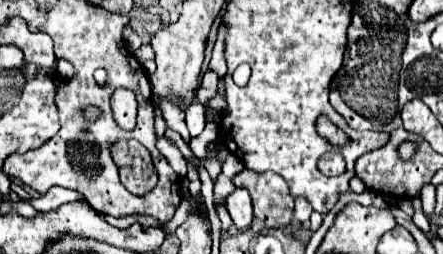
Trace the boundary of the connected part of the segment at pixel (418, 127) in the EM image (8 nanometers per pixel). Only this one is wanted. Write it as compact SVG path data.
M408 101L402 109L402 123L404 129L416 135L424 135L424 115L426 115L426 105L422 101Z

